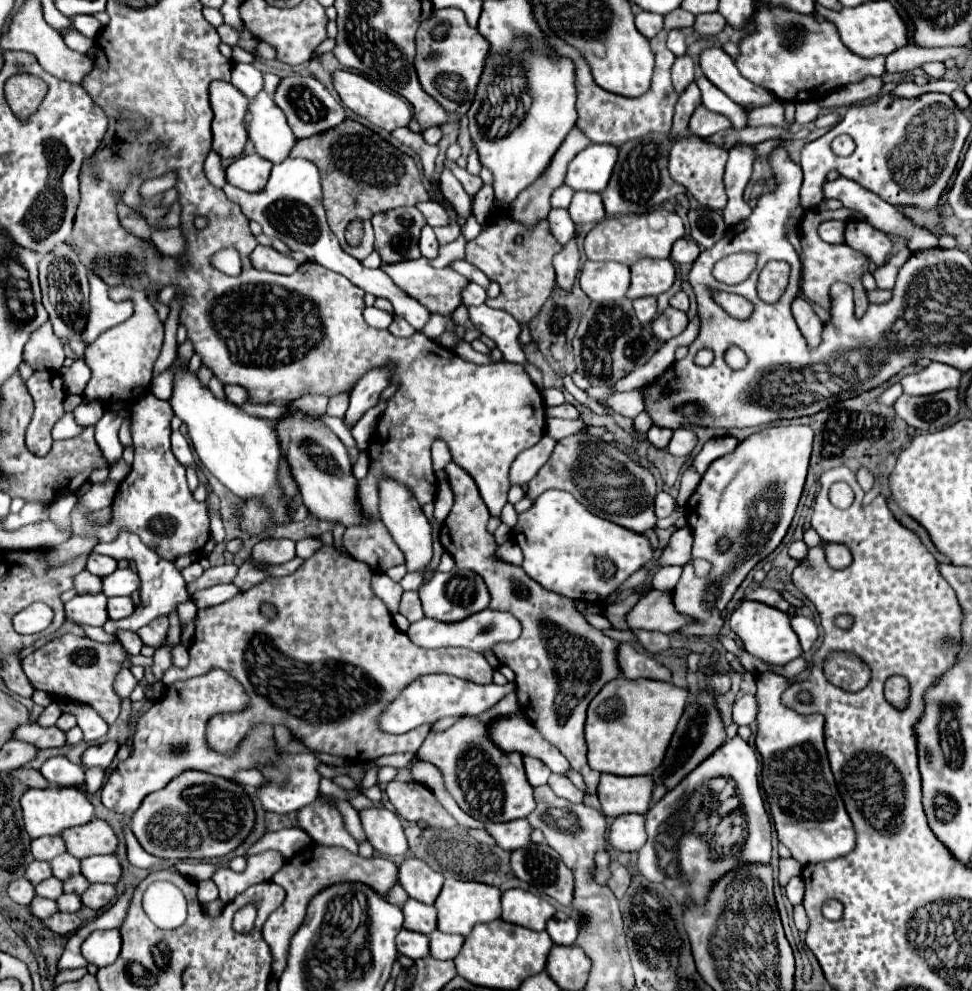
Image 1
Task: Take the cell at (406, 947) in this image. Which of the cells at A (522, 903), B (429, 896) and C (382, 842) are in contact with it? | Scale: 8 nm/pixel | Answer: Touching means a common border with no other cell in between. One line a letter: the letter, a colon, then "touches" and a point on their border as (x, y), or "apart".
A: apart
B: apart
C: apart

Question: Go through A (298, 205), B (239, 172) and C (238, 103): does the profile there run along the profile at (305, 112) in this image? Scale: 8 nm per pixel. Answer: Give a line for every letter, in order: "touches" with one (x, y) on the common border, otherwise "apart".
A: apart
B: apart
C: apart

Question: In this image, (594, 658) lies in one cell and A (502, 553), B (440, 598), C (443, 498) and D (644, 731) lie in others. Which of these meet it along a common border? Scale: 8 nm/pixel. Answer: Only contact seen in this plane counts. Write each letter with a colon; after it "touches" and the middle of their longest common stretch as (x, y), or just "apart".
A: touches (503, 561)
B: touches (481, 577)
C: touches (453, 502)
D: touches (585, 722)

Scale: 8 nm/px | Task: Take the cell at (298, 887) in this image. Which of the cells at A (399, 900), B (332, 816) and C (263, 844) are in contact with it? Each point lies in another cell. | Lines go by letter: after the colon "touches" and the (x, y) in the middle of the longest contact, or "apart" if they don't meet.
A: touches (391, 888)
B: touches (336, 846)
C: touches (299, 852)

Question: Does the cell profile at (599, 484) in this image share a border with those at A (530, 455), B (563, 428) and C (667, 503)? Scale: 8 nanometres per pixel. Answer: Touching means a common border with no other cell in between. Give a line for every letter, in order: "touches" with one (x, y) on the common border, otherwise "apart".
A: touches (545, 462)
B: touches (571, 434)
C: touches (653, 506)

